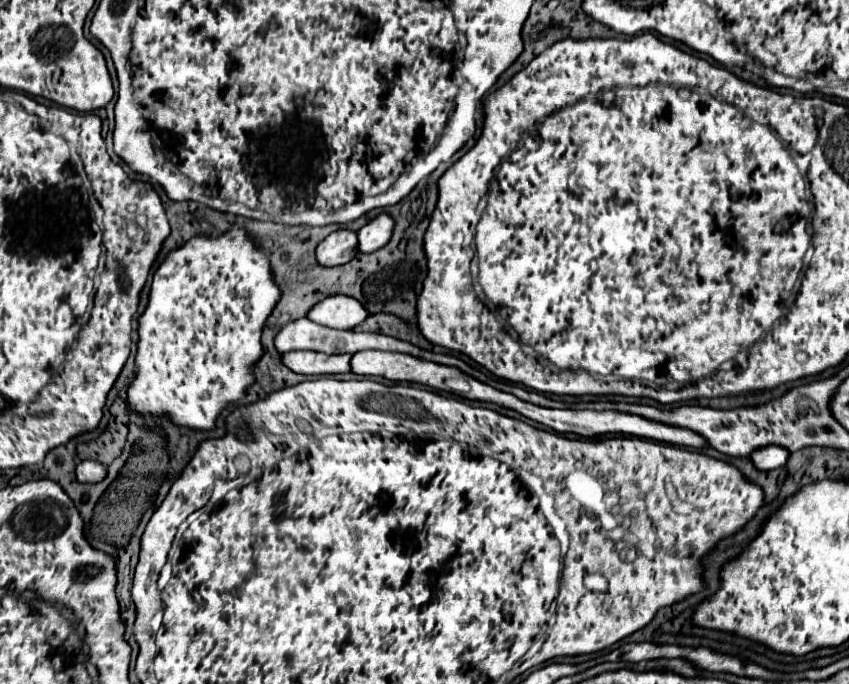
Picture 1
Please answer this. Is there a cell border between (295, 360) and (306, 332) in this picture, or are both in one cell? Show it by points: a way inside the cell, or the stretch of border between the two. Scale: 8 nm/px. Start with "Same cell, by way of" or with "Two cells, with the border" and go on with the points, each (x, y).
Two cells, with the border (281, 354), (288, 353), (289, 351), (307, 350), (314, 352), (323, 352), (329, 355), (351, 354), (352, 356)

